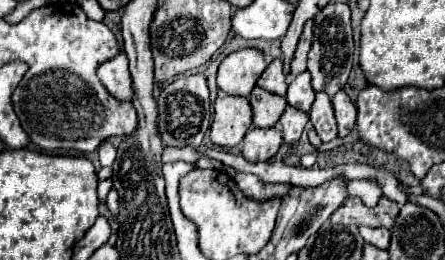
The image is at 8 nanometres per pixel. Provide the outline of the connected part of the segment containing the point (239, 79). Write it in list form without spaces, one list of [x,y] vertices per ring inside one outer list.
[[[248,47],[230,53],[218,67],[218,87],[228,95],[248,97],[258,77],[266,69],[266,59],[260,49]]]

